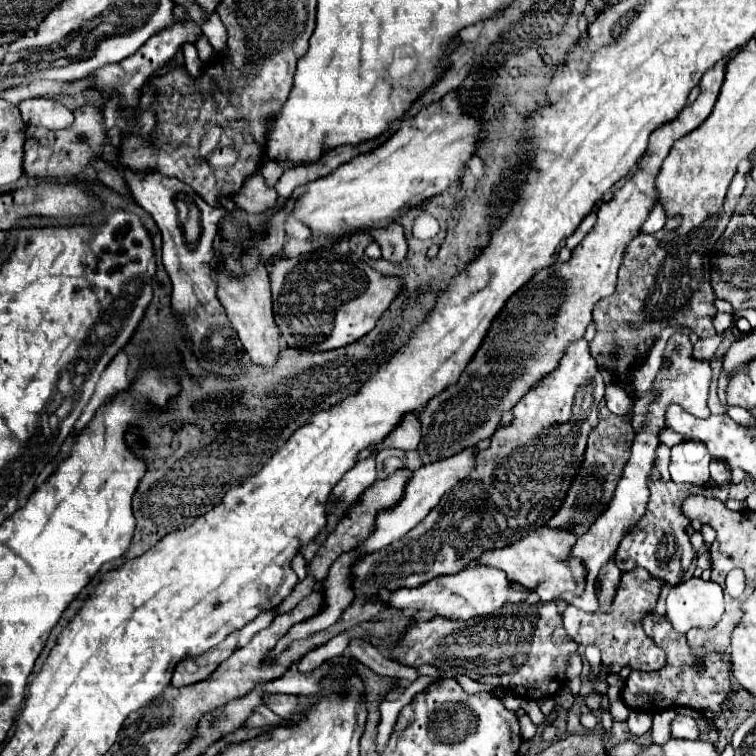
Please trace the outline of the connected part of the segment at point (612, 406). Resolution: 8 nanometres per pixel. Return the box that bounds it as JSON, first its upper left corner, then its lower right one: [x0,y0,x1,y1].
[606,384,632,420]

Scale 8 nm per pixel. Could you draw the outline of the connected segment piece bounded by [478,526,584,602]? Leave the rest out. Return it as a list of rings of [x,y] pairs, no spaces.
[[[540,528],[528,534],[512,546],[500,550],[488,550],[480,558],[480,566],[492,566],[504,570],[510,580],[520,582],[526,588],[538,592],[542,602],[554,602],[566,590],[580,596],[584,592],[584,564],[572,556],[572,546],[576,544],[574,532],[564,532],[560,528]]]

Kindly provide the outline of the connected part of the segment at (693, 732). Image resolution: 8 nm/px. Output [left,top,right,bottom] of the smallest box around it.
[672,716,700,740]

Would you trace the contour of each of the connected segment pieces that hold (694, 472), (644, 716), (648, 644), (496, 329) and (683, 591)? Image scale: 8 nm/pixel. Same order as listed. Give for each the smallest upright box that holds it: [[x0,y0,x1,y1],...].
[[670,442,712,484],[628,710,653,736],[564,568,666,674],[418,54,732,464],[666,578,724,630]]

